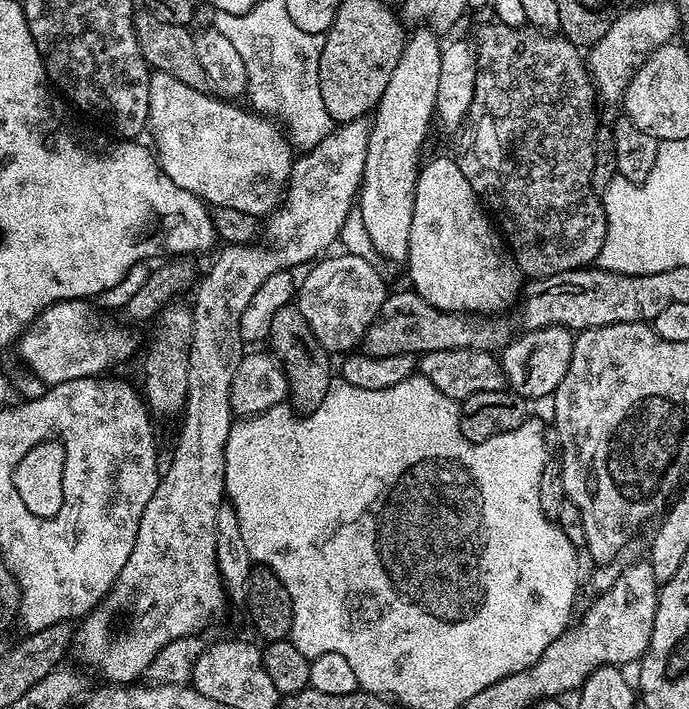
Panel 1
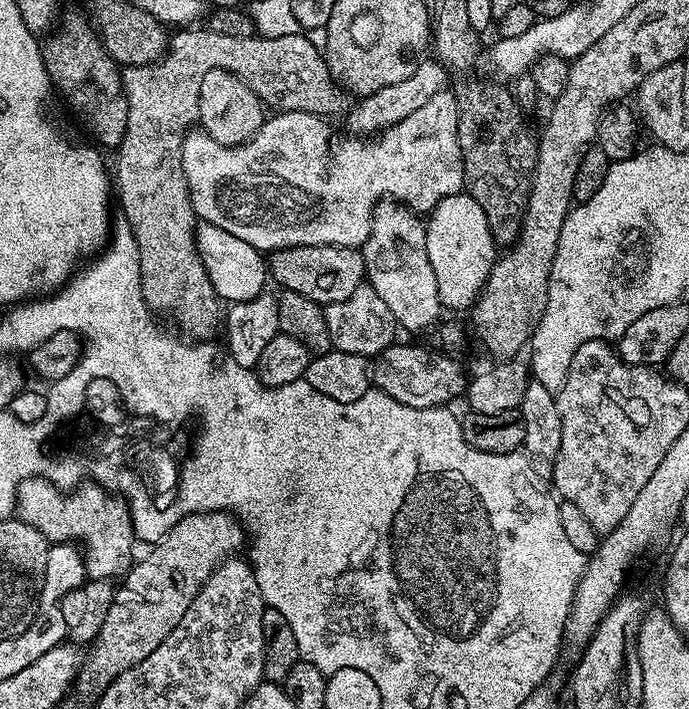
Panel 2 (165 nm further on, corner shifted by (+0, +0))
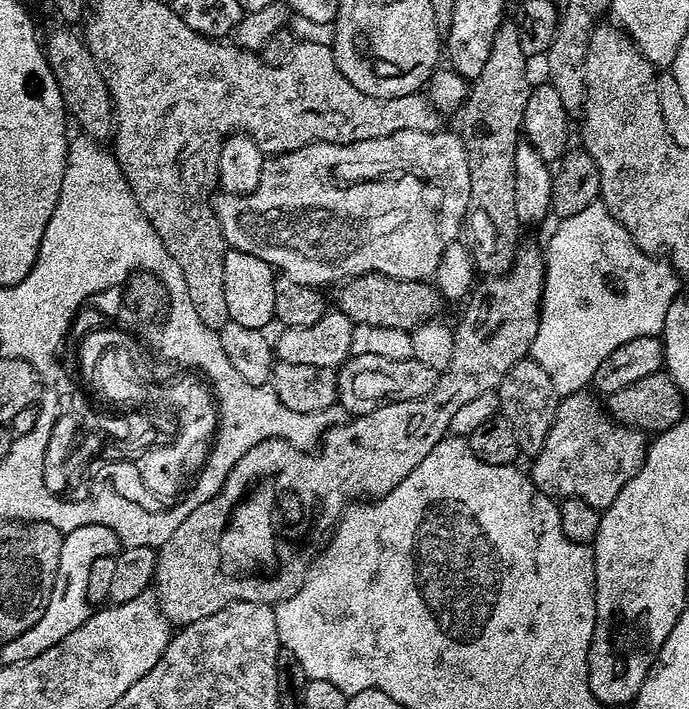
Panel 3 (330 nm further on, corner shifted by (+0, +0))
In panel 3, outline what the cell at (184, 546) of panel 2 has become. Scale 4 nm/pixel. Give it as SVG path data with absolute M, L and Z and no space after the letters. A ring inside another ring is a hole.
M521 247L512 263L499 276L481 279L475 285L471 296L476 302L490 302L492 312L496 312L492 318L502 320L496 322L502 326L502 342L490 342L498 346L490 346L490 356L486 358L486 352L482 352L486 346L480 346L484 342L466 342L468 334L462 336L462 342L456 345L451 370L439 373L430 394L413 400L394 400L379 405L382 414L388 412L406 416L406 422L400 422L400 428L386 430L384 434L380 430L372 430L380 416L375 416L371 410L365 411L364 416L357 420L349 419L346 430L336 428L336 434L346 436L348 442L346 460L342 462L336 462L334 458L317 458L315 451L295 448L290 446L290 442L275 438L258 442L258 446L246 450L246 454L238 458L234 470L230 470L222 490L186 514L183 522L173 530L170 538L156 553L154 596L168 623L173 626L193 624L235 600L275 606L294 595L308 575L308 569L312 567L318 545L325 539L326 533L336 527L340 513L359 497L356 495L359 492L383 494L394 490L394 486L409 476L418 462L422 462L422 458L426 458L426 454L430 454L430 450L434 450L434 446L438 446L438 442L449 435L450 418L454 418L459 408L466 406L470 398L478 398L478 394L496 392L502 378L506 378L507 366L514 365L514 362L525 359L531 353L534 334L538 334L540 301L544 295L544 258L545 253L541 249L539 252L536 248Z

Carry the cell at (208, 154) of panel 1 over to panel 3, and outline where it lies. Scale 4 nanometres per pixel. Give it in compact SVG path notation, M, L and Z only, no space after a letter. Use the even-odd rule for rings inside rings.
M436 131L436 140L428 140L428 156L432 156L432 176L436 180L416 180L416 176L404 176L404 180L394 182L394 176L390 176L390 182L381 184L366 184L361 188L331 188L327 182L322 182L316 172L312 172L312 160L308 160L308 152L282 152L265 159L264 169L261 170L261 178L258 179L257 188L248 195L238 193L228 193L221 191L220 197L215 197L214 207L216 217L220 223L220 228L224 231L225 241L235 251L249 252L258 258L262 258L266 263L271 264L273 269L279 270L283 275L294 278L294 282L311 284L313 286L325 286L324 284L335 285L343 282L349 276L361 276L367 272L378 272L383 276L398 278L399 280L423 280L427 281L433 275L443 251L452 244L466 224L468 215L468 199L470 198L470 170L468 169L468 155L464 149L464 141L460 139L455 131Z

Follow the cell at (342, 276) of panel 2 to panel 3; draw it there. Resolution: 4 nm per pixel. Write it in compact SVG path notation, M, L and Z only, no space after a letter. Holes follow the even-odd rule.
M378 272L349 276L336 290L335 307L338 311L348 316L354 325L365 324L371 328L413 330L425 321L431 321L442 304L440 293L431 283L423 280L399 280Z

